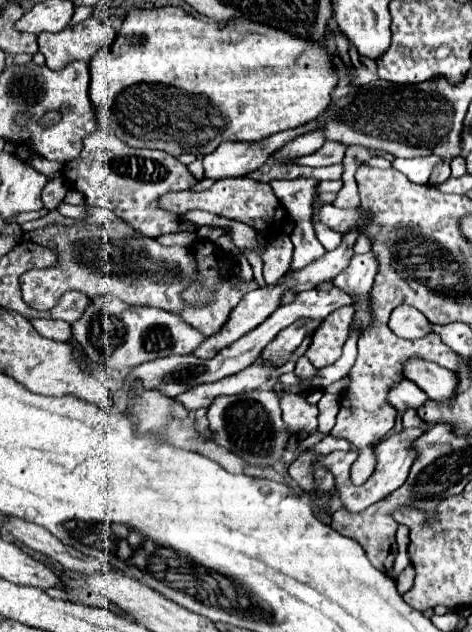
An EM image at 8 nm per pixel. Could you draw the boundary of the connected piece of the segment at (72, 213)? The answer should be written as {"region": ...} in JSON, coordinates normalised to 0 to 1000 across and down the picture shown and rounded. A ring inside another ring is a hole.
{"region":[[[142,320],[125,323],[125,339],[142,342],[142,345],[180,345],[180,326],[155,326]]]}

